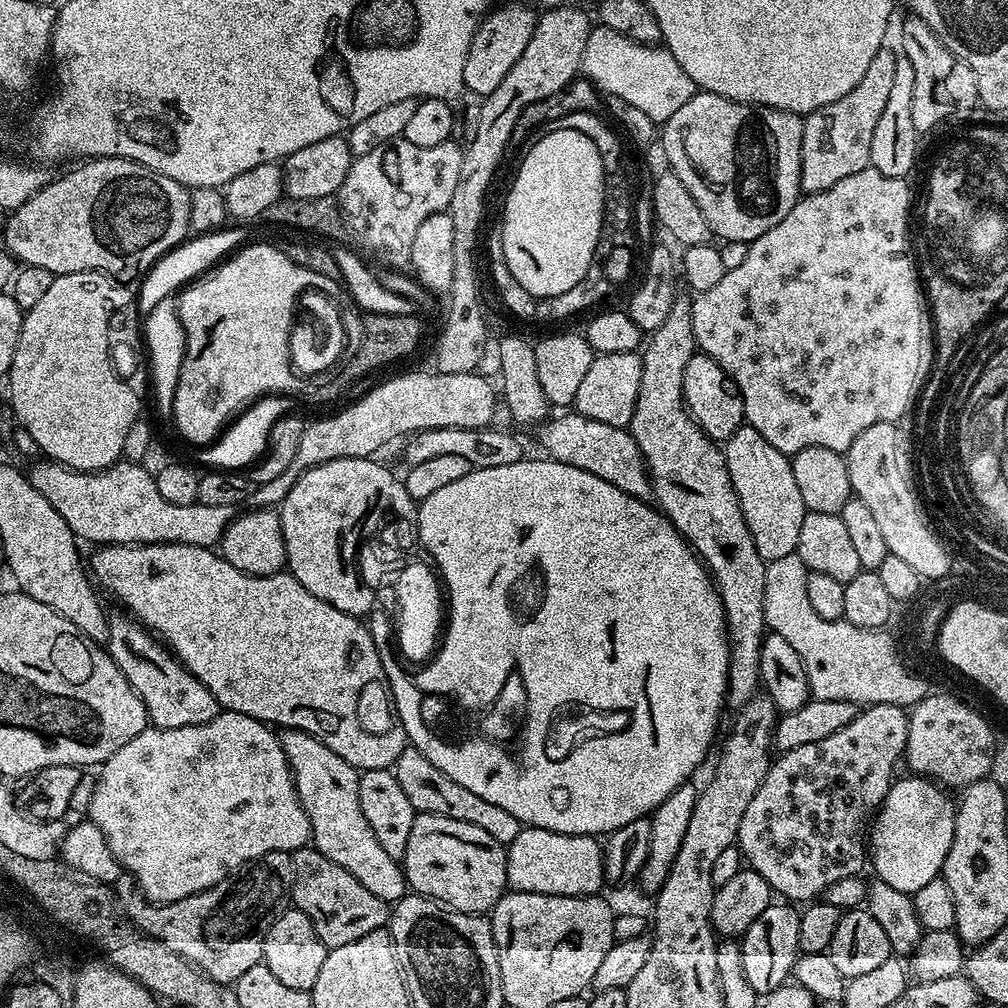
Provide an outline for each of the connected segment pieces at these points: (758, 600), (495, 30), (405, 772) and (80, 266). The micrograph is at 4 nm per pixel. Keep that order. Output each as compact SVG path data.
M684 294L677 295L676 301L670 306L670 314L666 317L666 322L662 322L662 326L658 326L658 330L654 330L647 337L646 343L642 348L644 361L642 362L642 386L638 390L638 402L634 406L634 414L632 415L632 423L630 431L641 454L644 456L644 465L647 468L647 474L652 481L652 496L661 512L667 516L668 521L676 527L680 535L684 537L684 541L692 547L692 551L700 557L700 561L704 563L712 576L712 581L716 584L716 589L720 595L720 601L724 607L724 620L728 623L728 694L726 704L729 709L739 710L746 702L750 702L750 698L757 695L758 689L761 687L760 682L760 647L766 635L766 625L764 623L764 595L766 594L766 570L767 563L762 558L762 554L758 554L758 546L754 546L754 534L750 534L750 526L746 526L746 522L742 518L742 506L738 502L738 494L734 490L734 486L730 482L730 470L726 470L726 458L724 457L724 449L715 440L711 440L698 426L698 422L688 412L688 408L684 405L684 375L686 374L686 362L690 362L692 356L697 355L698 349L696 339L694 338L694 330L692 329L692 300L684 297Z
M504 4L501 8L496 6L489 11L480 21L474 42L470 42L470 54L466 58L464 87L469 93L473 92L477 98L483 98L498 90L502 78L506 78L514 62L522 58L522 50L526 50L526 45L534 34L537 19L537 9L532 6L527 8L524 4Z
M404 747L390 771L398 778L398 786L402 786L410 806L414 806L417 814L425 812L438 814L442 818L455 818L457 822L470 822L470 826L479 826L505 846L518 838L522 825L518 818L514 818L514 814L502 810L502 806L494 806L494 802L486 802L486 798L478 798L478 794L454 782L454 778L442 774L442 770L438 770L438 766L434 766L434 762L430 762L430 758L426 758L426 754L422 754L417 748Z
M98 156L95 158L85 159L83 162L77 163L80 164L77 168L72 168L69 170L65 176L60 176L57 178L49 179L48 183L44 185L44 187L38 189L37 192L33 194L26 202L22 202L22 206L18 206L17 208L11 209L8 221L4 224L4 244L2 244L3 251L9 252L14 259L16 259L21 265L24 266L42 266L42 270L50 270L53 276L61 276L62 274L74 274L75 272L103 272L120 282L128 282L124 280L133 280L133 282L139 281L141 277L143 277L144 273L148 271L149 268L152 267L153 264L156 263L157 260L160 259L161 256L165 256L167 252L170 251L171 248L176 247L177 244L184 243L186 237L189 235L190 229L188 226L188 222L190 220L190 198L188 197L189 189L185 188L183 184L179 184L178 182L174 182L174 178L166 178L166 174L158 174L154 170L150 170L146 166L142 166L138 162L134 162L133 160L127 160L126 158L122 158L121 156Z

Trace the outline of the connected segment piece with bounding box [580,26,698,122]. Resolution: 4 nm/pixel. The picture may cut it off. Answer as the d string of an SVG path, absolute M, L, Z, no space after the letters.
M603 26L593 27L590 38L586 42L586 50L582 54L580 63L583 75L596 85L597 89L605 97L617 96L623 101L634 106L636 110L642 110L648 118L655 122L663 122L670 118L670 114L676 113L684 103L690 102L690 98L698 91L696 83L678 66L674 54L670 54L663 46L653 46L650 44L639 44L614 30Z

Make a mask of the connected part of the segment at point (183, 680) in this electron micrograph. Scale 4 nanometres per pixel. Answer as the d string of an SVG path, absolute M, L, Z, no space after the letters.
M128 614L119 615L109 619L110 638L106 651L118 670L122 670L126 682L130 682L130 686L142 698L151 727L202 726L202 722L210 722L222 711L214 694L210 694L210 690L206 690L206 686L202 686L194 674L180 665L171 651L139 620Z

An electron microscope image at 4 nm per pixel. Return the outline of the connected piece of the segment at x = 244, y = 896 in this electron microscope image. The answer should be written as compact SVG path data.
M271 852L257 860L246 862L222 882L198 894L190 894L190 898L182 898L169 904L156 904L153 900L147 900L143 890L137 886L135 878L127 874L121 874L116 879L114 891L115 903L138 931L162 942L183 960L189 960L195 968L205 972L214 982L235 985L236 980L242 978L246 970L250 970L250 966L263 961L266 934L272 923L284 913L285 908L289 907L292 899L292 858L287 852Z

